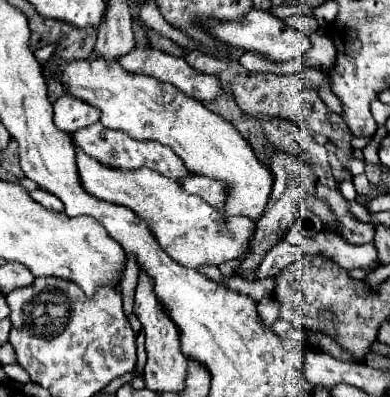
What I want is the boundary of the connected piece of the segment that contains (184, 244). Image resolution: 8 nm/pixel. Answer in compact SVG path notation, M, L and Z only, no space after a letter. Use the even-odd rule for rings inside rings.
M77 151L77 167L79 177L87 193L133 209L141 219L145 219L163 251L167 251L177 263L199 269L203 265L221 265L241 257L249 239L255 233L255 223L247 217L223 217L215 207L203 203L199 195L189 195L179 183L171 183L163 179L163 175L155 175L155 171L115 171L101 163L95 163L83 151Z

